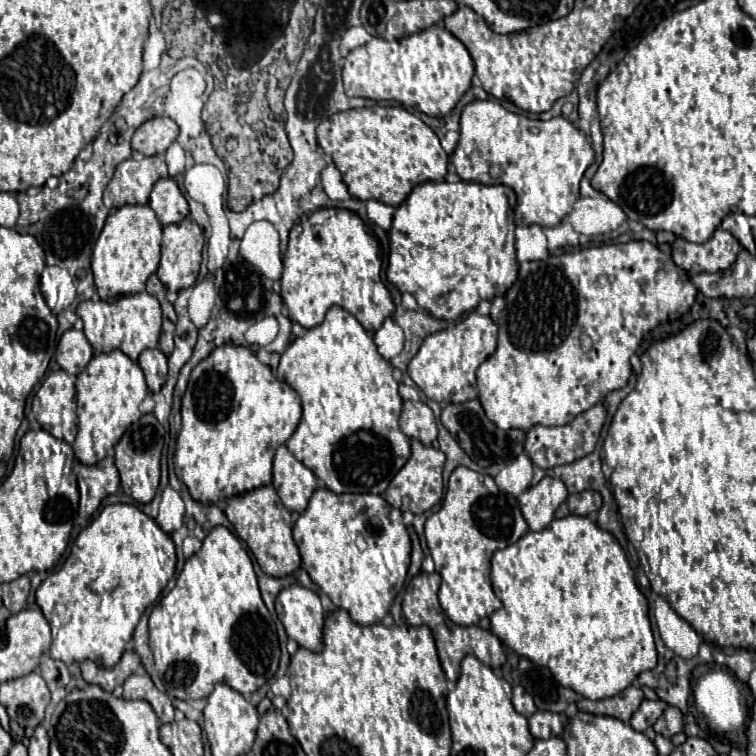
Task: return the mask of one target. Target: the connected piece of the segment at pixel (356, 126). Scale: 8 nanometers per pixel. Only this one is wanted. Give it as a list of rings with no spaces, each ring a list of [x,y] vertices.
[[[363,107],[335,113],[317,125],[317,143],[333,159],[351,197],[377,199],[391,207],[405,201],[413,187],[425,181],[443,181],[449,157],[439,137],[403,107]]]

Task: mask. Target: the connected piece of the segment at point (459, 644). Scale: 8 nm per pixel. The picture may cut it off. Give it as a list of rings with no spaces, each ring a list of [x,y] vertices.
[[[419,573],[417,577],[413,577],[405,589],[403,595],[403,615],[407,619],[409,625],[417,627],[417,625],[427,625],[433,631],[435,643],[437,643],[437,651],[439,651],[439,659],[441,659],[441,667],[447,675],[447,679],[451,683],[457,681],[459,671],[461,671],[461,659],[465,655],[475,655],[483,665],[489,665],[491,669],[499,669],[505,663],[505,653],[501,651],[501,643],[497,641],[497,637],[491,631],[485,631],[481,627],[461,627],[455,625],[441,609],[439,599],[437,599],[437,591],[441,585],[441,575],[439,573]]]

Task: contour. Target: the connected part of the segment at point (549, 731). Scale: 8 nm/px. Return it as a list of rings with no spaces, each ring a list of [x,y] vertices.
[[[537,711],[529,717],[529,729],[535,739],[549,739],[563,733],[568,723],[568,717],[559,713]]]

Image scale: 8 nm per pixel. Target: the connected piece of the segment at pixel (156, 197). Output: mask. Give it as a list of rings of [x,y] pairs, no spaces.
[[[171,177],[159,179],[153,185],[153,191],[149,195],[149,207],[155,211],[161,225],[179,223],[189,215],[189,205]]]

